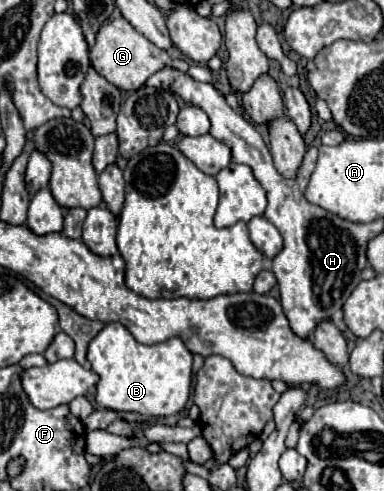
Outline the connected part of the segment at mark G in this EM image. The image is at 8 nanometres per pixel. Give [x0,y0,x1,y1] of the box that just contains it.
[89,18,189,92]

